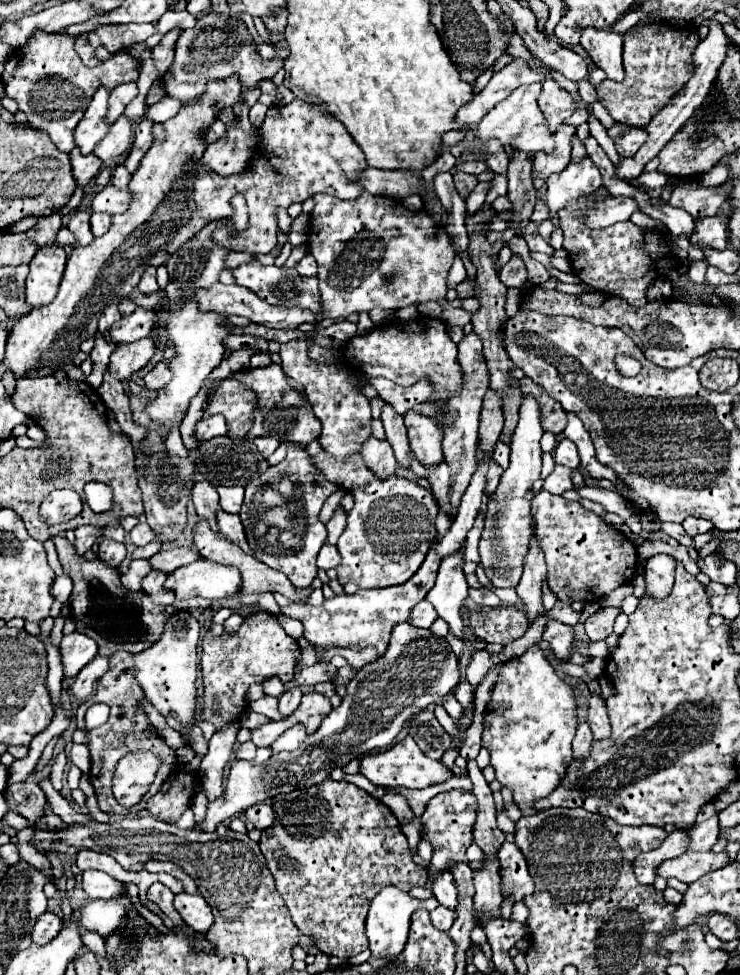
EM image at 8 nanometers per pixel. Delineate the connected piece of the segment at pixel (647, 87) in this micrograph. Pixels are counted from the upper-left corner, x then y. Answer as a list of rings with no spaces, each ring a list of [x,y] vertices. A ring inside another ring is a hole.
[[[640,20],[624,34],[624,80],[604,80],[598,84],[598,100],[616,122],[646,126],[666,104],[666,100],[670,100],[670,96],[674,96],[674,92],[678,92],[678,88],[682,88],[682,84],[690,78],[690,72],[694,70],[692,52],[698,42],[696,24],[692,22],[686,28],[678,28],[666,20]],[[652,42],[656,42],[656,46]]]

